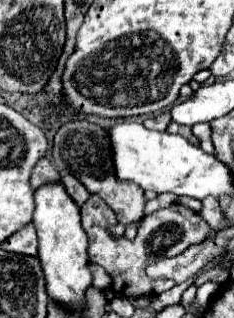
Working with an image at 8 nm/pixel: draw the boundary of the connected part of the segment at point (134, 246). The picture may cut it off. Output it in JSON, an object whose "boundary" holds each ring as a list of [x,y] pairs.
{"boundary":[[[91,195],[89,201],[85,201],[85,205],[81,207],[81,225],[85,229],[85,233],[89,235],[89,259],[97,265],[101,265],[113,279],[113,293],[119,297],[139,297],[139,295],[159,295],[163,291],[169,291],[175,283],[173,281],[165,281],[165,279],[151,279],[147,277],[145,269],[149,265],[151,259],[159,257],[175,257],[179,253],[183,253],[187,247],[195,245],[195,243],[203,243],[209,233],[211,227],[203,221],[203,217],[191,209],[187,209],[185,205],[171,205],[165,209],[157,209],[151,215],[145,217],[145,221],[141,223],[141,229],[137,233],[135,241],[129,241],[125,237],[121,239],[113,239],[107,229],[109,225],[115,225],[115,213],[109,209],[109,205],[97,197]]]}

